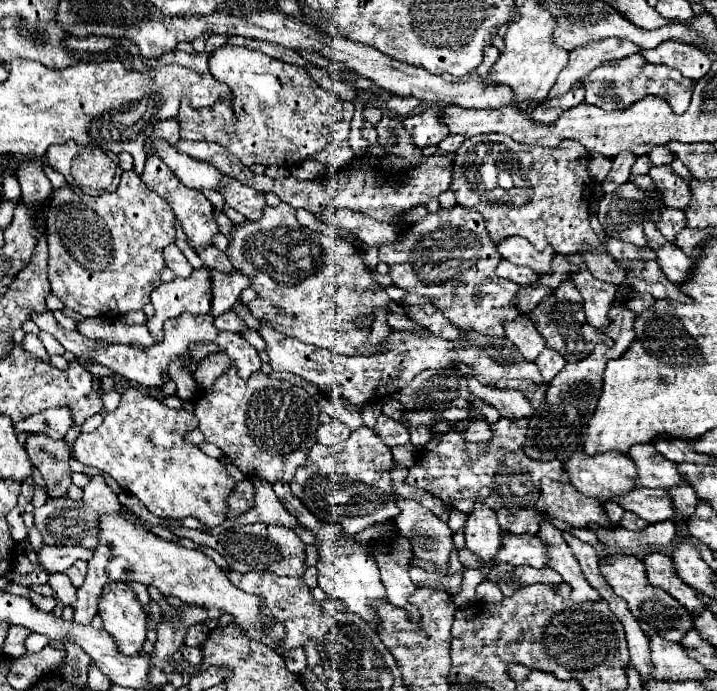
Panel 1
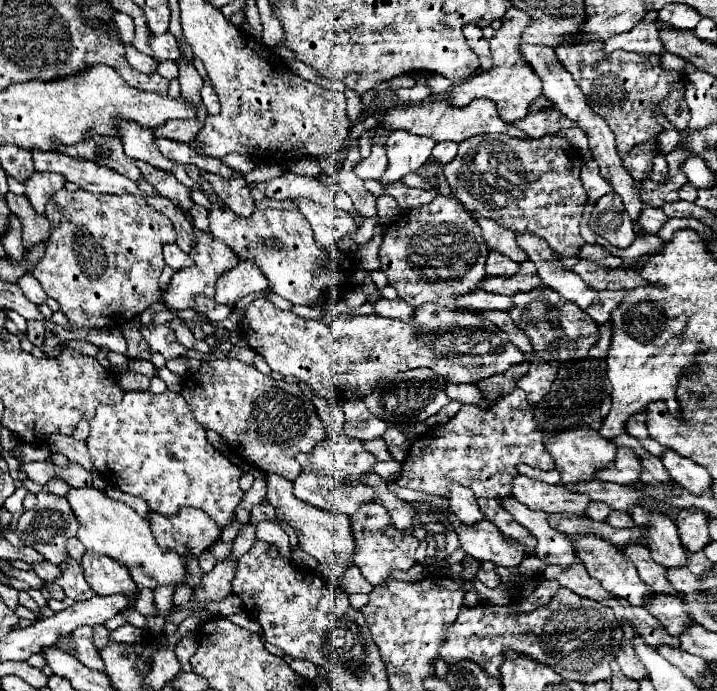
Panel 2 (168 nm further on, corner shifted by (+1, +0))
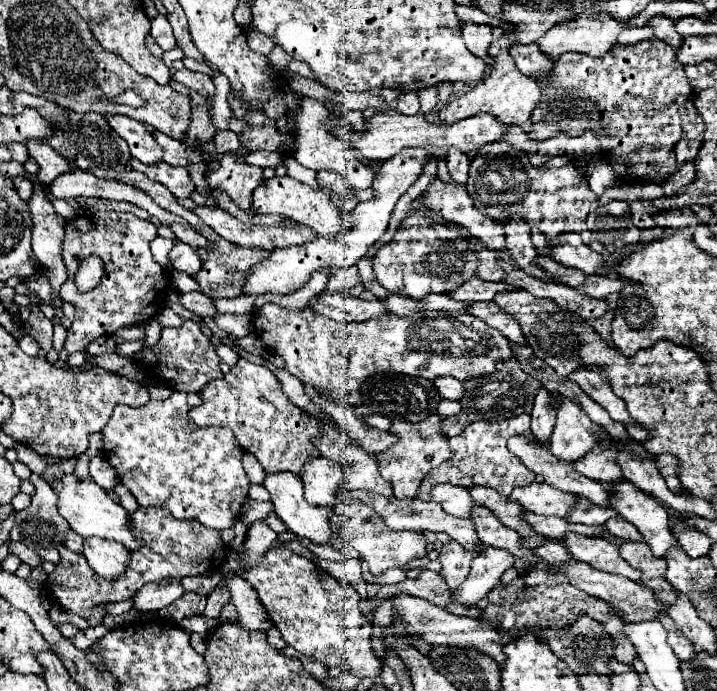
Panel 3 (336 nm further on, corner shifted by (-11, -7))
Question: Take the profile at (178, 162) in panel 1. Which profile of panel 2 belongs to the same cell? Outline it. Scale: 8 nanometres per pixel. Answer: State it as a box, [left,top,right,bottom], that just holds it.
[116,120,172,170]

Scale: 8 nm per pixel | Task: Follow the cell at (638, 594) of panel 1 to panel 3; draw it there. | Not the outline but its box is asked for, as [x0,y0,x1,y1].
[564,533,640,583]

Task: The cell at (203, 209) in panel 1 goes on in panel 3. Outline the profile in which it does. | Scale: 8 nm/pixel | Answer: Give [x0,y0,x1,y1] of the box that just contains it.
[132,159,194,197]

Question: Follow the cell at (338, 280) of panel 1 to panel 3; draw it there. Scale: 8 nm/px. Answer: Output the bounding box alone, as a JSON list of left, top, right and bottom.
[194,205,316,249]

